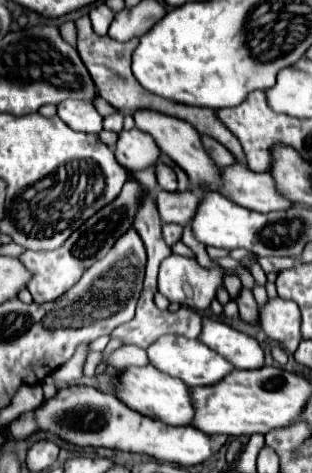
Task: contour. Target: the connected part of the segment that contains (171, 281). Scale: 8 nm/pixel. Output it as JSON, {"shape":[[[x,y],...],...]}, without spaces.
{"shape":[[[171,254],[159,268],[159,292],[171,302],[181,302],[193,310],[207,310],[221,286],[223,268],[205,270],[195,258]]]}

